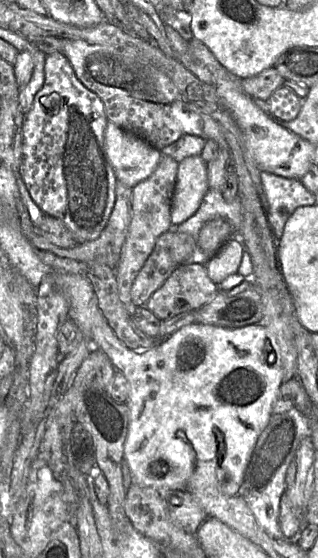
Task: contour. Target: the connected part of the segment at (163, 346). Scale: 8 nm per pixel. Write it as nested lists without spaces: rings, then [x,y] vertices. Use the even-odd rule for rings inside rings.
[[[54,272],[55,286],[64,293],[69,300],[68,318],[71,319],[80,329],[82,334],[90,338],[95,345],[100,348],[111,360],[116,372],[122,373],[129,383],[129,399],[127,405],[129,407],[129,426],[128,433],[124,445],[123,460],[125,460],[129,470],[131,483],[152,488],[160,493],[163,497],[173,491],[184,491],[191,475],[195,473],[208,474],[214,476],[217,487],[226,495],[238,495],[238,491],[244,480],[244,475],[251,459],[256,442],[270,421],[272,416],[272,408],[277,398],[278,391],[282,382],[282,366],[281,362],[275,356],[270,342],[267,329],[260,323],[250,324],[238,328],[225,328],[202,323],[192,323],[182,327],[167,338],[161,341],[153,348],[145,351],[135,351],[126,347],[114,334],[107,321],[103,317],[98,304],[98,298],[94,287],[90,280],[80,273]],[[153,460],[166,460],[169,469],[163,470],[163,475],[159,478],[152,478],[147,472],[149,463]]]

